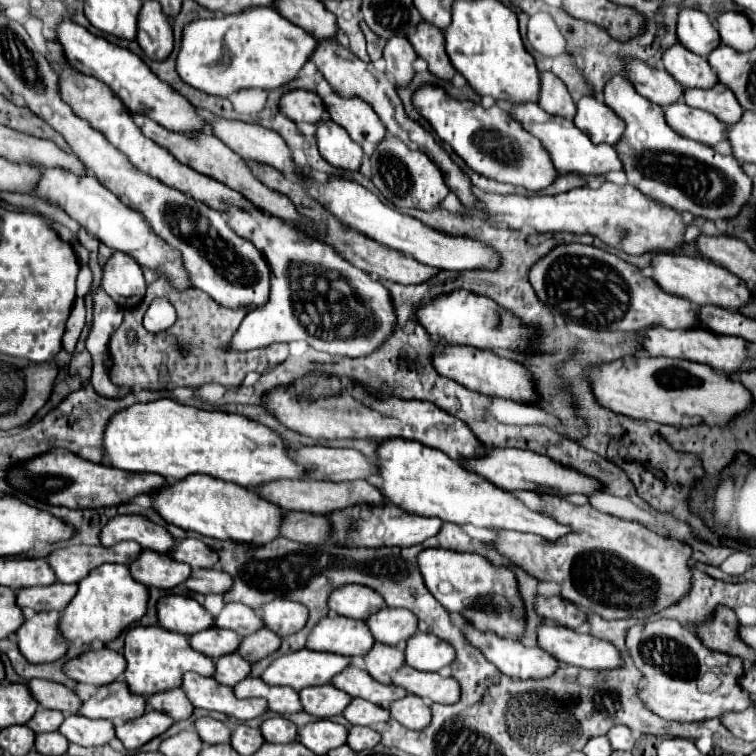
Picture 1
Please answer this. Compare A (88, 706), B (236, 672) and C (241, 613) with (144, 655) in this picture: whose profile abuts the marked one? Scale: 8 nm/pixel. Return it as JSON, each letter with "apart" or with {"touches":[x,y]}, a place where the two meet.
{"A":{"touches":[131,690]},"B":{"touches":[214,667]},"C":"apart"}

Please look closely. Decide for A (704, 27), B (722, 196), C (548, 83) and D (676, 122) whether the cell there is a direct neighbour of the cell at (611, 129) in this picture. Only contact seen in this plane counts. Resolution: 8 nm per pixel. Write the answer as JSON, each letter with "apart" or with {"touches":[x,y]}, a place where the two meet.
{"A":"apart","B":{"touches":[616,116]},"C":{"touches":[575,110]},"D":"apart"}

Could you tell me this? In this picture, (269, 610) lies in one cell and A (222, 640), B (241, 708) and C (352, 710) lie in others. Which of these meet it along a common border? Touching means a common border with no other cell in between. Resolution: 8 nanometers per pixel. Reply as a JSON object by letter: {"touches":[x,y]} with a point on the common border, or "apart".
{"A":"apart","B":"apart","C":"apart"}

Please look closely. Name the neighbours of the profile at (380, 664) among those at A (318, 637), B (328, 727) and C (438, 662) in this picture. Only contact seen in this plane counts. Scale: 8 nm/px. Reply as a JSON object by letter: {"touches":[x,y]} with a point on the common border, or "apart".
{"A":{"touches":[370,649]},"B":"apart","C":{"touches":[403,654]}}

